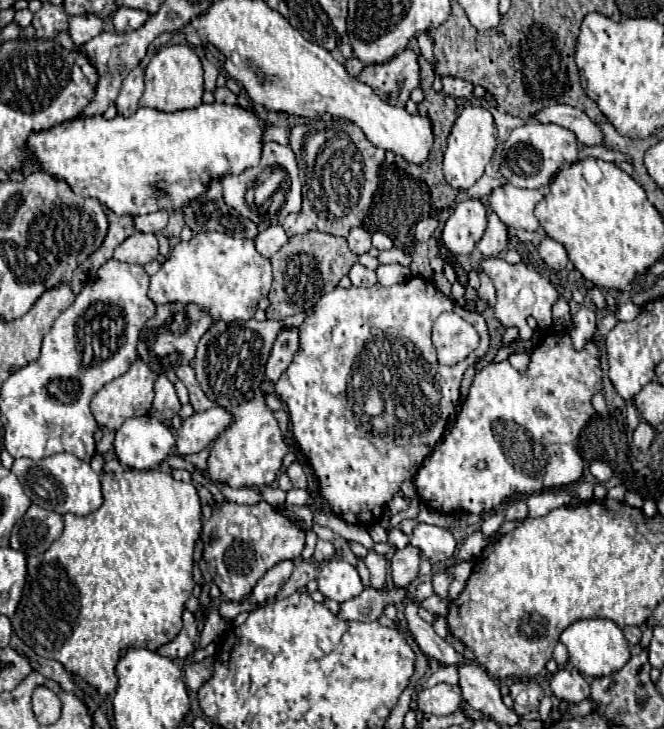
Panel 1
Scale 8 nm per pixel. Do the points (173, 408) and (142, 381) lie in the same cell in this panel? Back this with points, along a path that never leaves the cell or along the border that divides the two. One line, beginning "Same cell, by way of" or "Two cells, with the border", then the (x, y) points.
Two cells, with the border (148, 414), (149, 409), (151, 408), (152, 400), (154, 399), (154, 384), (157, 380), (158, 374)

